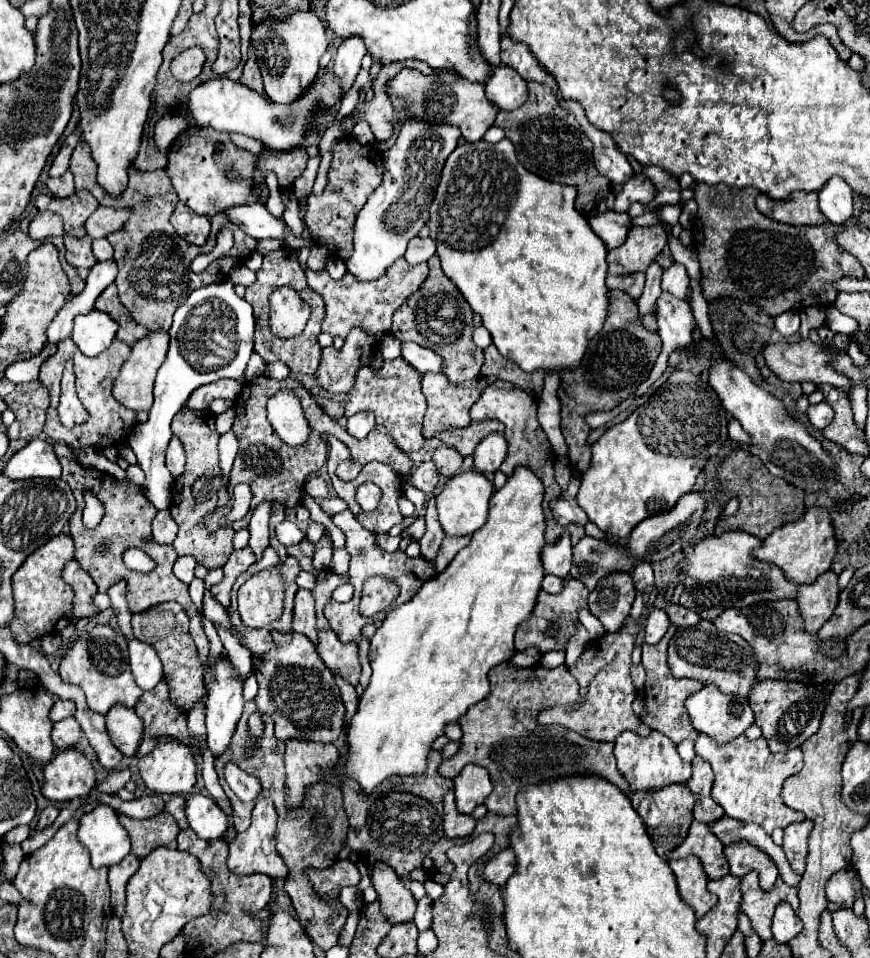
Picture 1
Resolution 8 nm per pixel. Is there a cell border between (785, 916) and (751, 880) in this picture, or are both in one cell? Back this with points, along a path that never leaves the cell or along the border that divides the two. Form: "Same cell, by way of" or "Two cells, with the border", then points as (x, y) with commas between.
Two cells, with the border (771, 937), (772, 918), (775, 914), (775, 909), (777, 908), (777, 905), (780, 902), (787, 902), (789, 905), (792, 906), (792, 909), (796, 911)

